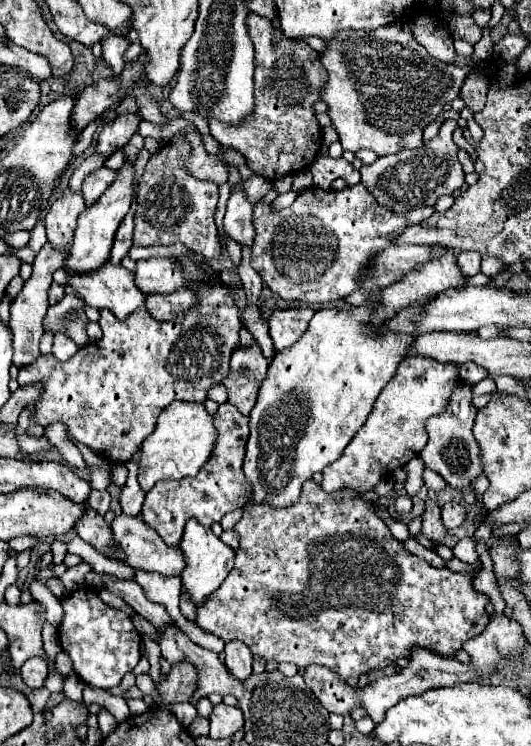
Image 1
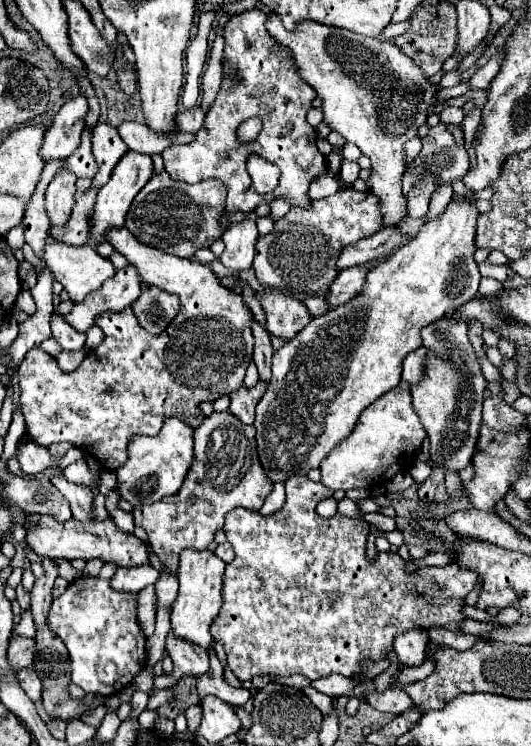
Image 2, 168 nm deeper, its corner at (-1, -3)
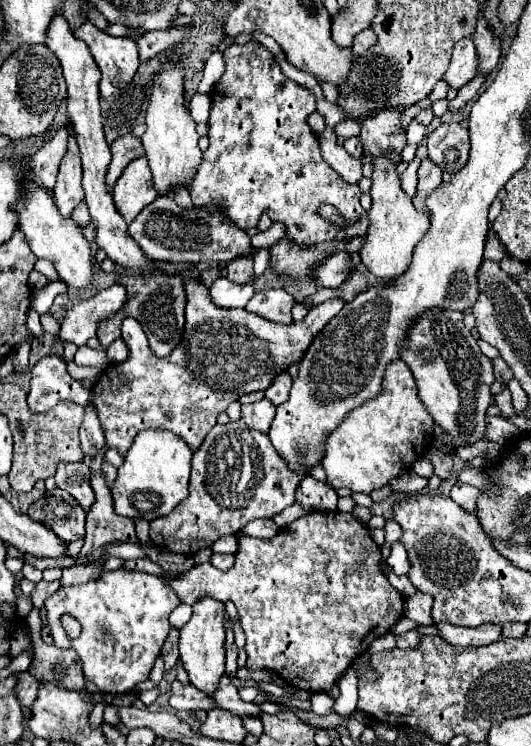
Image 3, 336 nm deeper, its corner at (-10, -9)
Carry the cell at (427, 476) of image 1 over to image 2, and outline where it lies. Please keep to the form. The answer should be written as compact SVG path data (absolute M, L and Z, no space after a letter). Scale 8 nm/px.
M414 462L414 466L410 468L410 474L412 474L412 478L418 482L418 484L422 484L428 476L430 476L430 464L428 462Z

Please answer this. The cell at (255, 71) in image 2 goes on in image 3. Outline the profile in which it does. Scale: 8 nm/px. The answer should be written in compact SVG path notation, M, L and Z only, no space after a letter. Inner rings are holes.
M251 40L243 46L229 46L225 52L225 74L211 90L211 116L209 116L209 148L203 152L203 160L197 166L197 172L187 186L193 206L203 206L213 200L223 200L227 216L239 228L255 228L261 214L269 212L273 222L283 222L287 226L287 238L297 244L317 244L333 238L353 238L363 236L369 228L369 214L361 206L361 190L357 184L345 182L323 158L319 152L319 140L307 124L307 116L315 112L315 96L309 88L289 80L273 54L259 42ZM321 204L333 204L341 218L345 220L343 228L333 226L329 220L319 216Z

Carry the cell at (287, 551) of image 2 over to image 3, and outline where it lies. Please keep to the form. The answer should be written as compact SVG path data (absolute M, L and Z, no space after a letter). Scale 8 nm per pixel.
M315 512L281 528L279 534L269 540L253 538L243 532L237 532L237 540L239 552L231 570L221 572L205 562L193 566L183 576L169 580L169 586L185 604L193 604L199 596L209 594L215 600L231 600L237 606L241 628L247 636L245 650L249 670L271 670L287 684L311 694L329 692L341 674L367 652L371 642L391 632L403 618L405 596L389 584L379 568L381 550L373 542L369 528L357 522L351 514Z

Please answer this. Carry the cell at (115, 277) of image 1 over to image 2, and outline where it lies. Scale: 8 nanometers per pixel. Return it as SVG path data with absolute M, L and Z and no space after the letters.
M50 234L46 236L46 246L44 246L44 262L48 266L48 270L54 274L54 278L64 286L64 290L68 292L70 300L80 302L84 300L90 292L98 290L108 278L114 276L114 266L110 264L108 258L102 258L90 244L86 246L62 246L62 242L54 242L50 238Z

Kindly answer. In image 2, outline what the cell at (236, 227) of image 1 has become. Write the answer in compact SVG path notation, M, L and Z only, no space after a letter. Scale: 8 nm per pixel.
M254 220L230 224L230 228L224 232L222 240L224 240L226 248L220 256L220 262L226 268L230 268L234 272L242 272L252 266L252 260L256 254L254 244L258 240L258 230L256 230Z

